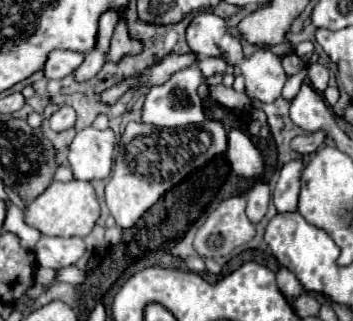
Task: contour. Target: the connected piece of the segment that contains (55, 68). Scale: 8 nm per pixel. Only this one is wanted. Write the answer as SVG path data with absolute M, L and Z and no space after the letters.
M53 51L45 65L45 77L49 79L63 79L77 71L77 67L83 63L83 53L77 51Z

